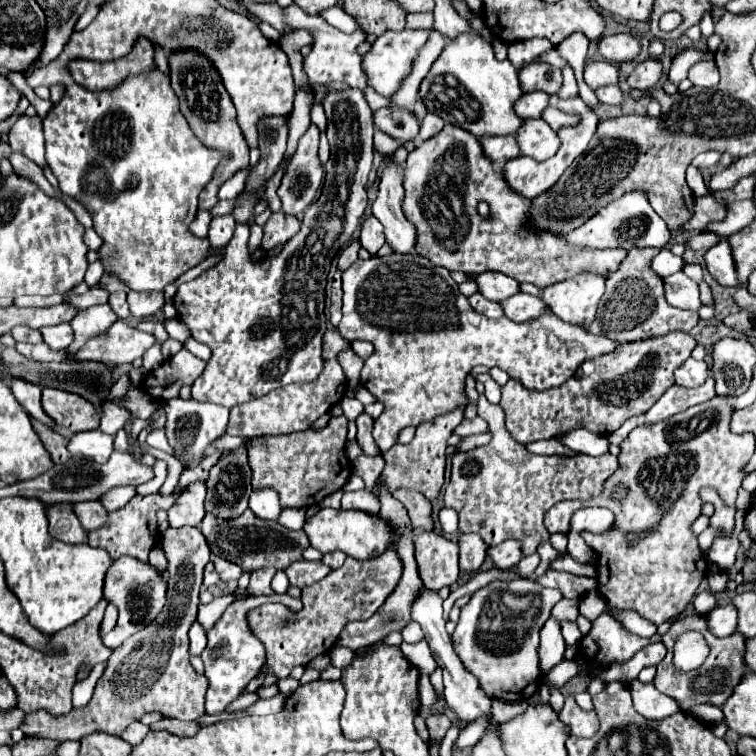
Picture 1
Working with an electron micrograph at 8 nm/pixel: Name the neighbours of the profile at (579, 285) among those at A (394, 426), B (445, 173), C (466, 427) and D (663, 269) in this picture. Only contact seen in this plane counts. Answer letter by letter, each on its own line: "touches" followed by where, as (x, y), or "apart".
A: touches (567, 322)
B: touches (574, 276)
C: apart
D: apart

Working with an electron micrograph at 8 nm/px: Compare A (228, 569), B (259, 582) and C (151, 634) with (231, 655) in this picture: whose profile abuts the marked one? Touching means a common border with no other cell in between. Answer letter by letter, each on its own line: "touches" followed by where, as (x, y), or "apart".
A: apart
B: touches (260, 595)
C: touches (206, 692)

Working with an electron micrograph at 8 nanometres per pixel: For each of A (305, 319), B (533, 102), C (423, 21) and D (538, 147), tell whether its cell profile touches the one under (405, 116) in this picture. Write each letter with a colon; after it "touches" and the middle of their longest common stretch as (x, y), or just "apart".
A: touches (372, 118)
B: apart
C: apart
D: apart

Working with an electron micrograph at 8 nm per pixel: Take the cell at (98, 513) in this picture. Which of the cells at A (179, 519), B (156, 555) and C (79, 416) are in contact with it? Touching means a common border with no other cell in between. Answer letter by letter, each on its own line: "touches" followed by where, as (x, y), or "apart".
A: apart
B: apart
C: apart

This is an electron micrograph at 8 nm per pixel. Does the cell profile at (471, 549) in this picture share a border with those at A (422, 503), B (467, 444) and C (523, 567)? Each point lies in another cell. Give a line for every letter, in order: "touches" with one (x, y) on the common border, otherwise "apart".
A: apart
B: apart
C: apart

